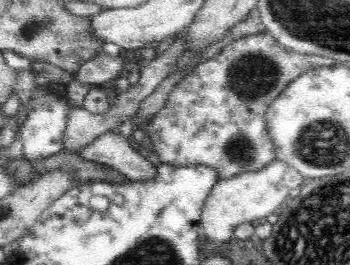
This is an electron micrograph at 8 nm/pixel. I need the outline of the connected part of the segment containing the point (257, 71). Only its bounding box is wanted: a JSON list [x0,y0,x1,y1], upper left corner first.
[147,31,334,180]

